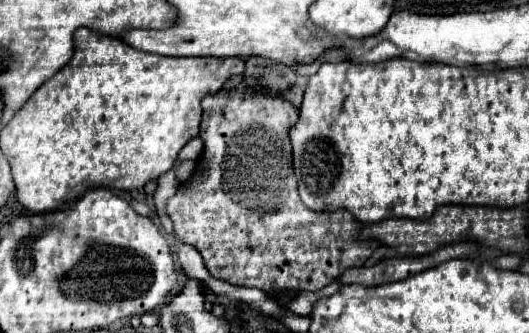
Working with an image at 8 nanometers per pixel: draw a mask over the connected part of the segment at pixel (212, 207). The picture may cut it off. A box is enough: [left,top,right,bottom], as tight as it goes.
[167,82,379,298]

